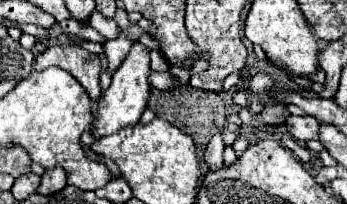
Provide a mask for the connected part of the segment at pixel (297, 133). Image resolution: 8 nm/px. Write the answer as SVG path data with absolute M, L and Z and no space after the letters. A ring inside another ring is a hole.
M288 116L286 118L288 132L300 142L316 140L316 124L318 120L314 116Z

